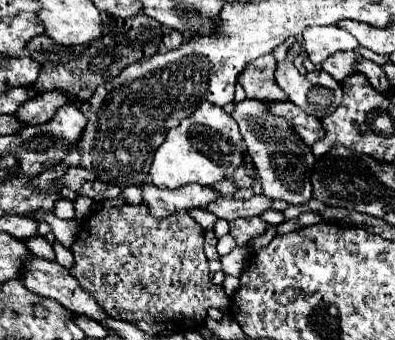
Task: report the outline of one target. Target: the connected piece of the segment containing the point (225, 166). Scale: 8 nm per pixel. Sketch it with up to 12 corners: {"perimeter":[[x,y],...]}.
{"perimeter":[[203,103],[155,151],[157,187],[211,185],[245,157],[235,119]]}

